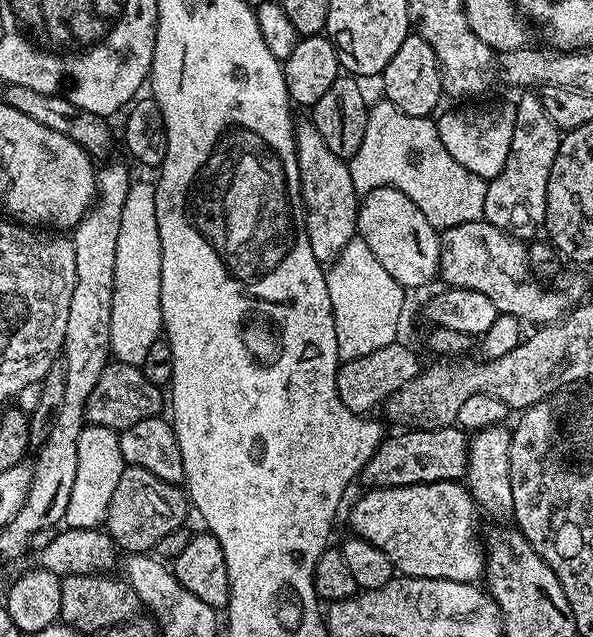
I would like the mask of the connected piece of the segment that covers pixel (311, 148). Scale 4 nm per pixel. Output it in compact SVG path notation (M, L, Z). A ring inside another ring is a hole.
M298 122L293 136L299 161L301 200L305 206L307 241L311 241L311 253L315 253L315 261L328 265L337 260L339 253L343 253L345 246L358 234L359 193L351 181L348 162L327 149L313 122Z

